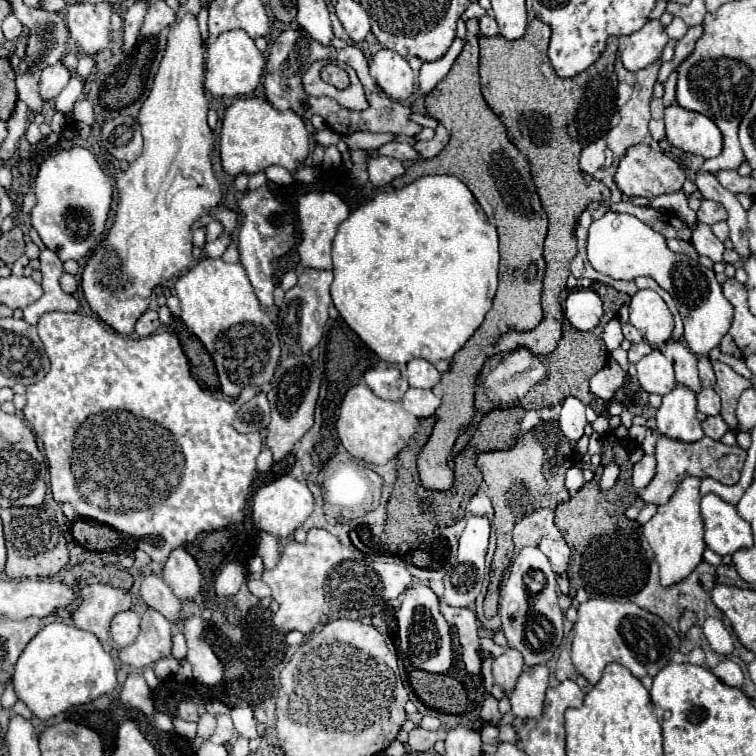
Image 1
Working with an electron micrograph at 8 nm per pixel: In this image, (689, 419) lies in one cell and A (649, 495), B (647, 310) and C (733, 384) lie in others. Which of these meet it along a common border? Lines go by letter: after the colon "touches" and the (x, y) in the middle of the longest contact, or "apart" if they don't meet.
A: touches (680, 440)
B: apart
C: apart

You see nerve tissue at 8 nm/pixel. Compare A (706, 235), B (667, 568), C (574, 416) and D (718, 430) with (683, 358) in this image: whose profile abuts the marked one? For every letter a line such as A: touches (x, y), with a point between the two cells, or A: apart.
A: apart
B: apart
C: apart
D: apart

